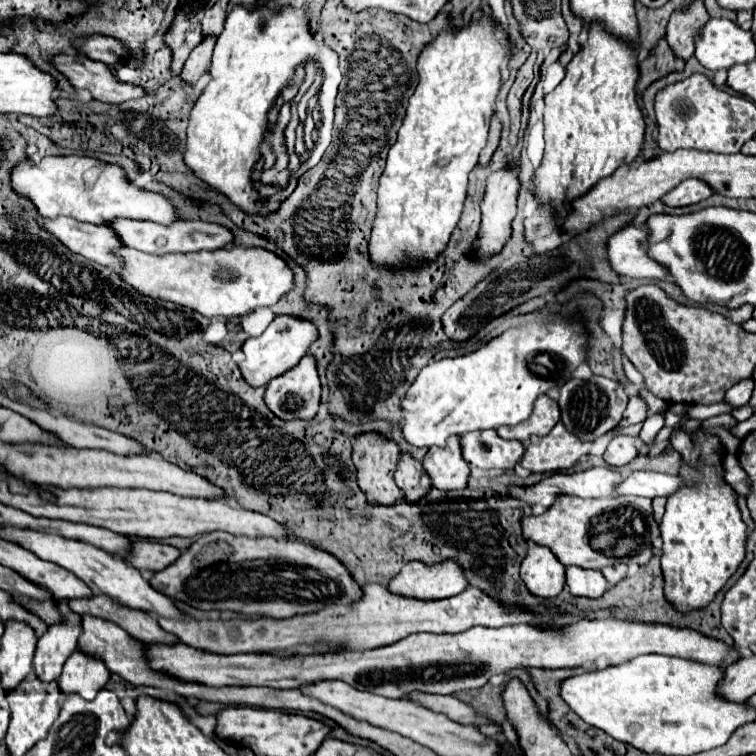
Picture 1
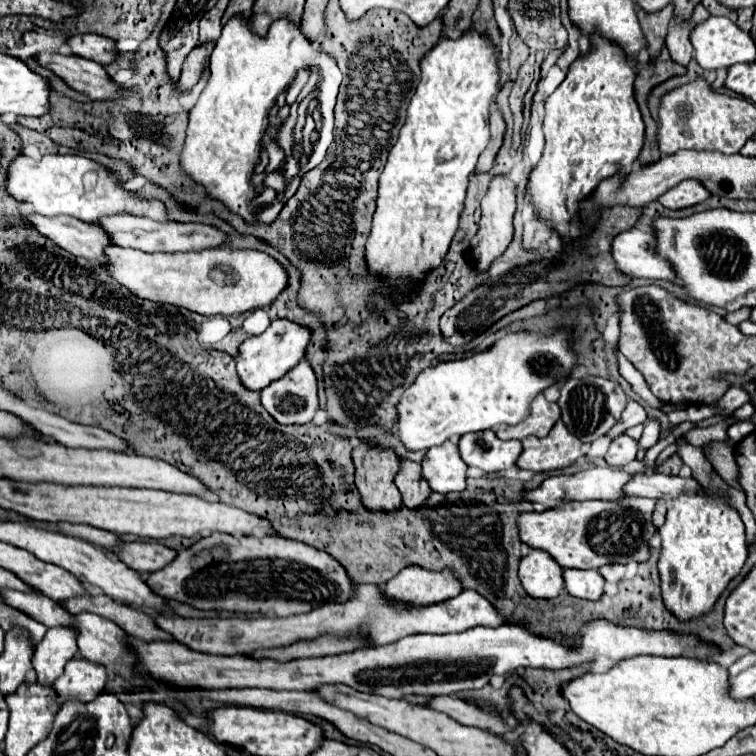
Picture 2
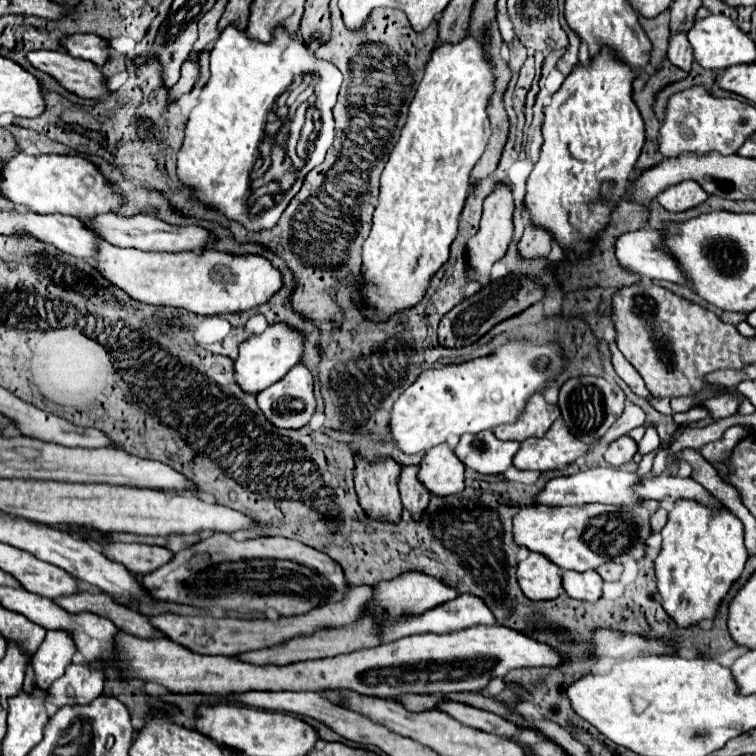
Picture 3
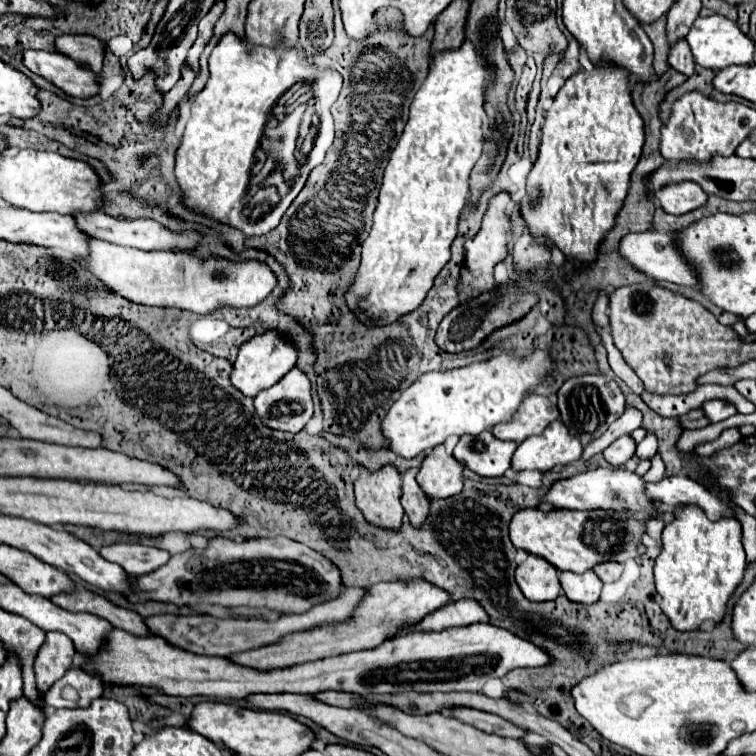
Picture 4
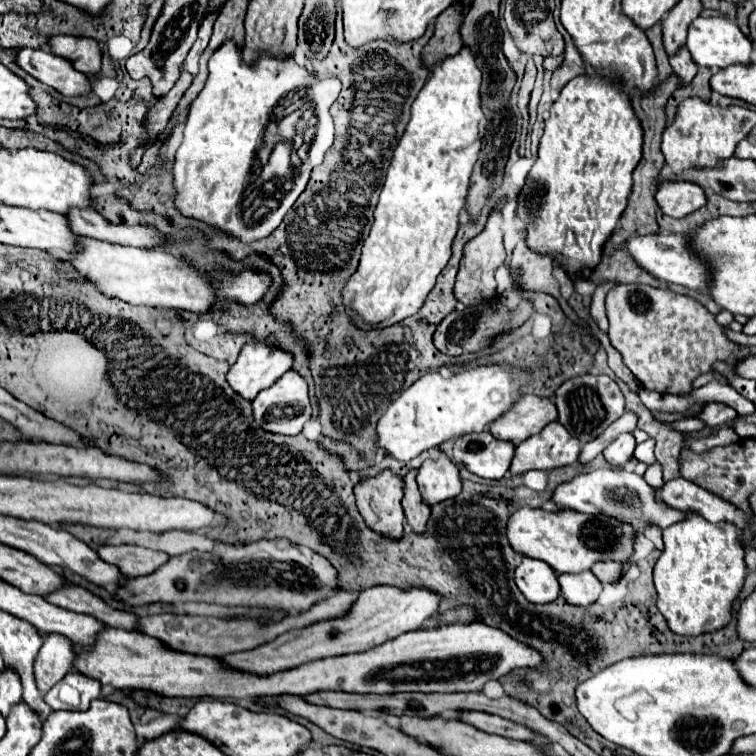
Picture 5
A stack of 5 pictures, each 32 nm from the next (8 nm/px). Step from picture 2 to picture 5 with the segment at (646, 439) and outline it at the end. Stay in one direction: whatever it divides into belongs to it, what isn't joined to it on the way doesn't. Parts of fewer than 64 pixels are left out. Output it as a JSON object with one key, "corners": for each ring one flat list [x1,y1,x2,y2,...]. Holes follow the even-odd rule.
{"corners":[[648,438,646,442,638,444,638,446,636,446,636,452,634,452,634,458,636,458,638,462,644,462,646,466,652,466,652,464,656,462,656,458,654,458,654,440]]}

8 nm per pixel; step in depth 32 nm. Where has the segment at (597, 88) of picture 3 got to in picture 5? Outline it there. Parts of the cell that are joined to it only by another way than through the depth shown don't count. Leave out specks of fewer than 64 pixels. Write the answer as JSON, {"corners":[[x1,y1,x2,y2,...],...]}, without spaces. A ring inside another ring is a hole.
{"corners":[[596,74,570,80,550,108,538,158,516,208,516,216,524,222,530,250,550,258,562,256,560,268,572,280,580,272,592,272,626,208,632,190,632,172,640,156,640,120,622,88]]}

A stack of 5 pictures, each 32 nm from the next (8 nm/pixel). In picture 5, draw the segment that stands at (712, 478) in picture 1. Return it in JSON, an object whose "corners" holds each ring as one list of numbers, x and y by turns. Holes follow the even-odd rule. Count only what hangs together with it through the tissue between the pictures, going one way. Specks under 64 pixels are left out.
{"corners":[[686,512,686,520,664,530,664,552,654,566,654,584,658,590,658,610,666,618,668,628,678,636,700,636,716,632,730,624,732,604,740,596,746,578,744,550,736,540,732,524,710,524,696,512]]}

